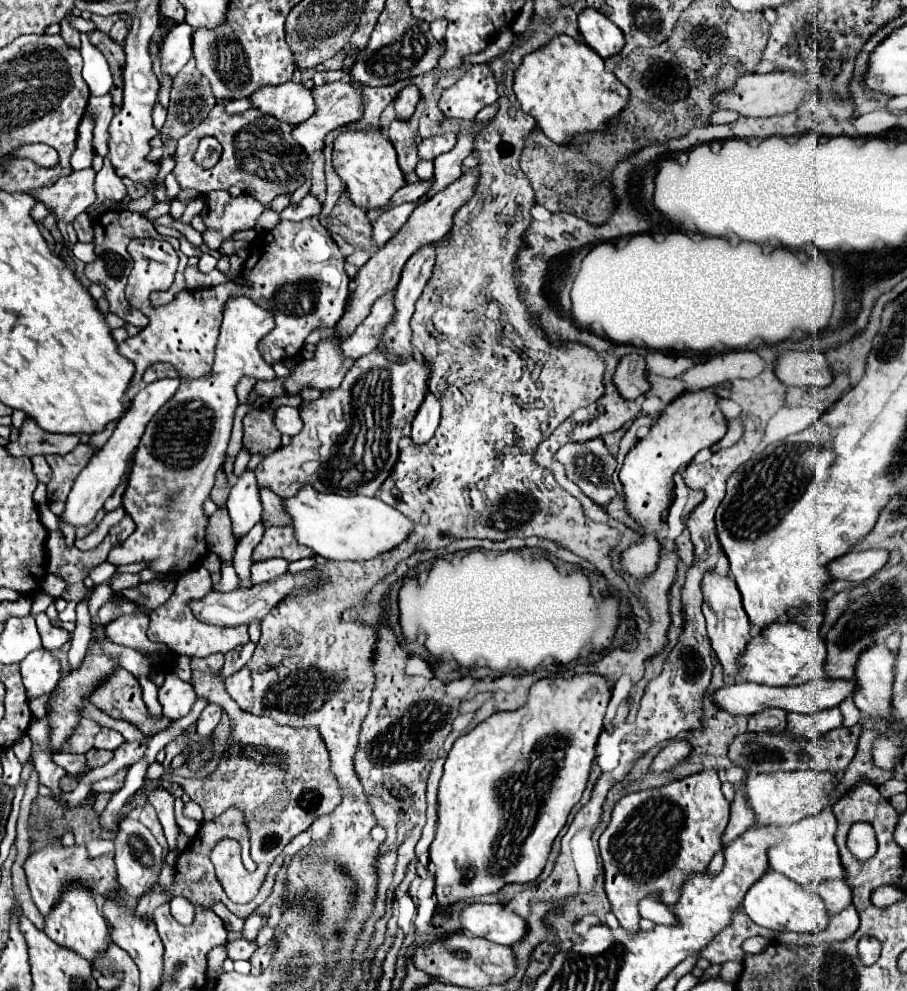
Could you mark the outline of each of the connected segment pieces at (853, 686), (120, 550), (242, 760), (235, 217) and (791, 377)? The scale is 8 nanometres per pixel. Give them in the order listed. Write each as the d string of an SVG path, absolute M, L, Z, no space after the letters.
M824 678L824 680L806 682L800 686L762 686L762 684L752 684L752 682L740 682L740 684L730 684L718 690L714 694L714 702L730 714L746 714L746 716L762 712L766 708L782 708L786 712L798 712L798 714L816 714L820 710L840 706L842 700L854 696L854 690L858 690L858 684L854 682L854 678L850 680Z
M238 296L238 298L230 298L230 302L226 302L226 310L224 310L222 326L220 326L220 338L218 338L218 346L216 346L216 360L214 360L210 376L184 380L180 384L178 392L154 414L154 418L146 426L146 432L144 432L140 446L134 454L126 490L122 494L122 508L134 520L136 530L132 532L132 536L126 542L122 542L110 550L110 554L108 554L110 564L122 566L122 564L132 564L132 562L148 562L150 568L154 568L160 574L180 574L180 572L200 566L200 562L208 554L208 546L206 546L208 518L204 516L202 504L210 496L210 490L214 486L214 476L226 456L224 452L226 452L226 446L230 440L232 418L234 418L234 410L238 406L234 388L242 376L254 376L258 380L276 378L272 366L264 362L264 358L258 350L258 342L272 328L274 328L274 314L270 314L266 308L254 304L250 298Z
M224 654L192 658L193 686L198 697L224 708L232 718L232 740L238 740L238 756L220 760L218 770L208 780L178 780L184 792L204 810L204 820L214 820L226 808L238 806L246 814L252 840L252 860L264 866L264 878L282 848L318 816L330 814L342 802L342 790L330 770L330 754L322 736L312 726L280 726L266 716L242 712L224 690L220 670Z
M226 190L206 194L204 210L200 214L206 224L204 244L210 250L216 250L218 242L230 238L234 232L254 228L264 210L264 204L246 194L238 198L230 196Z
M782 352L776 362L776 376L786 386L826 388L832 384L832 368L822 352Z

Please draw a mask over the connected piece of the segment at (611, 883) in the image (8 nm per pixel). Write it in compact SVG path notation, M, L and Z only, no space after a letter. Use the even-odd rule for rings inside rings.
M700 772L684 780L676 780L662 788L628 794L616 804L612 812L612 822L606 828L606 832L600 836L600 852L606 870L604 888L612 912L624 930L632 934L640 932L638 902L642 898L648 898L650 894L658 894L660 902L670 906L670 902L678 898L678 890L682 890L682 882L686 882L690 874L696 874L698 870L706 870L714 854L722 850L722 834L730 820L730 804L726 802L720 786L722 784L716 772Z

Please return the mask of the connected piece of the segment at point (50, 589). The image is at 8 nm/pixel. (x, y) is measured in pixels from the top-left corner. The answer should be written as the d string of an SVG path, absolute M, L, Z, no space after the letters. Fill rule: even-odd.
M47 574L43 584L43 591L52 597L61 597L66 591L67 585L61 579L56 578L53 574Z

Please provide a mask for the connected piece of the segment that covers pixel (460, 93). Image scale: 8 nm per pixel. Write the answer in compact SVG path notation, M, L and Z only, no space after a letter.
M472 66L462 78L446 88L438 100L438 108L446 118L474 120L488 104L498 100L496 78L488 66Z

